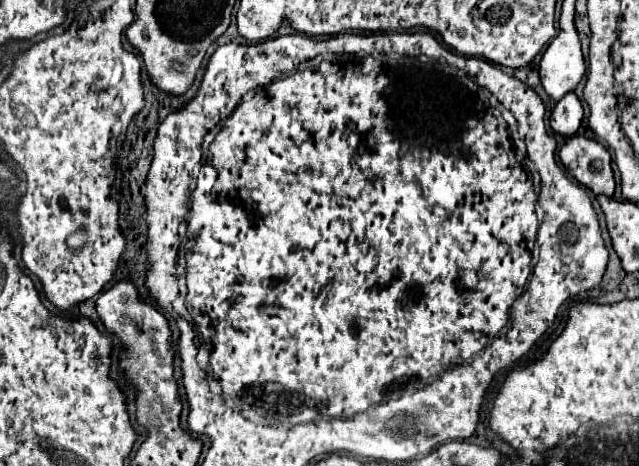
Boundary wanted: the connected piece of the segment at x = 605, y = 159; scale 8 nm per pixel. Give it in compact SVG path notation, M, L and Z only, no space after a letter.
M572 137L560 149L560 161L576 181L594 195L614 195L612 157L604 145L586 137Z

